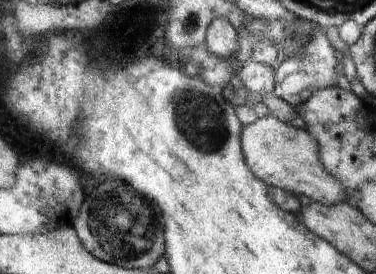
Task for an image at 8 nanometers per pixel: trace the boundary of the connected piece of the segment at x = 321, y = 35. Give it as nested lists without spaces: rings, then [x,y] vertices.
[[[312,24],[312,38],[302,46],[299,55],[288,56],[275,67],[276,86],[273,95],[285,100],[290,106],[298,106],[306,102],[316,90],[332,88],[336,86],[336,79],[343,70],[337,69],[340,64],[336,56],[336,50],[330,45],[325,35],[325,30]]]

